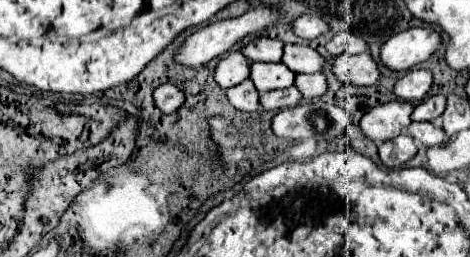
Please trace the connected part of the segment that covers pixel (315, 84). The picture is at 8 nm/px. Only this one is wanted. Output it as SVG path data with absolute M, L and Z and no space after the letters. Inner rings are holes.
M322 72L318 74L298 74L296 76L296 88L302 92L302 96L306 100L312 100L312 98L318 98L322 94L326 94L328 90L328 82L326 82L326 76Z

